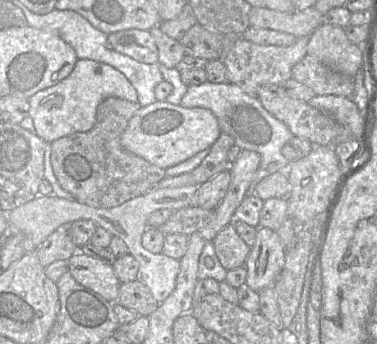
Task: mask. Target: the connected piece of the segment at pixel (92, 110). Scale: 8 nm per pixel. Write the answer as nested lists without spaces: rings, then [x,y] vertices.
[[[79,59],[72,72],[57,84],[38,91],[29,101],[29,117],[34,123],[35,134],[45,142],[74,132],[86,132],[96,122],[98,105],[108,97],[117,97],[130,102],[138,102],[138,94],[128,78],[113,66],[91,59]]]

